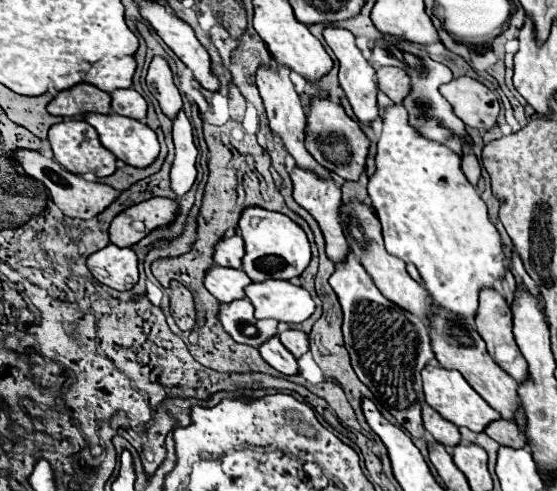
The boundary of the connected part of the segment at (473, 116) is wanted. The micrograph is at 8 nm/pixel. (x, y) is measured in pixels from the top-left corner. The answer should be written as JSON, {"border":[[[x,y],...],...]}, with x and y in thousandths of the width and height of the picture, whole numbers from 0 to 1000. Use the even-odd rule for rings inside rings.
{"border":[[[829,155],[790,179],[794,196],[811,212],[815,232],[844,261],[862,269],[883,261],[890,253],[898,208],[883,183],[862,171],[851,159]]]}

